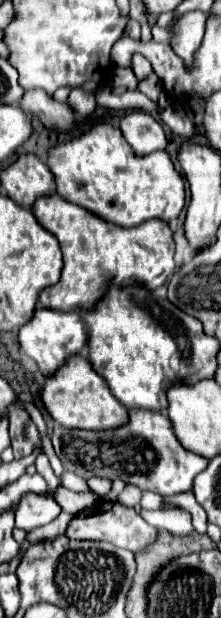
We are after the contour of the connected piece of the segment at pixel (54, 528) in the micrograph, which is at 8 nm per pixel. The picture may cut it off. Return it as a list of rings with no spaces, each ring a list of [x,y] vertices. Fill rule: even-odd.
[[[61,512],[56,519],[49,524],[36,528],[30,532],[30,544],[40,541],[55,540],[59,535],[65,533],[72,515]]]

